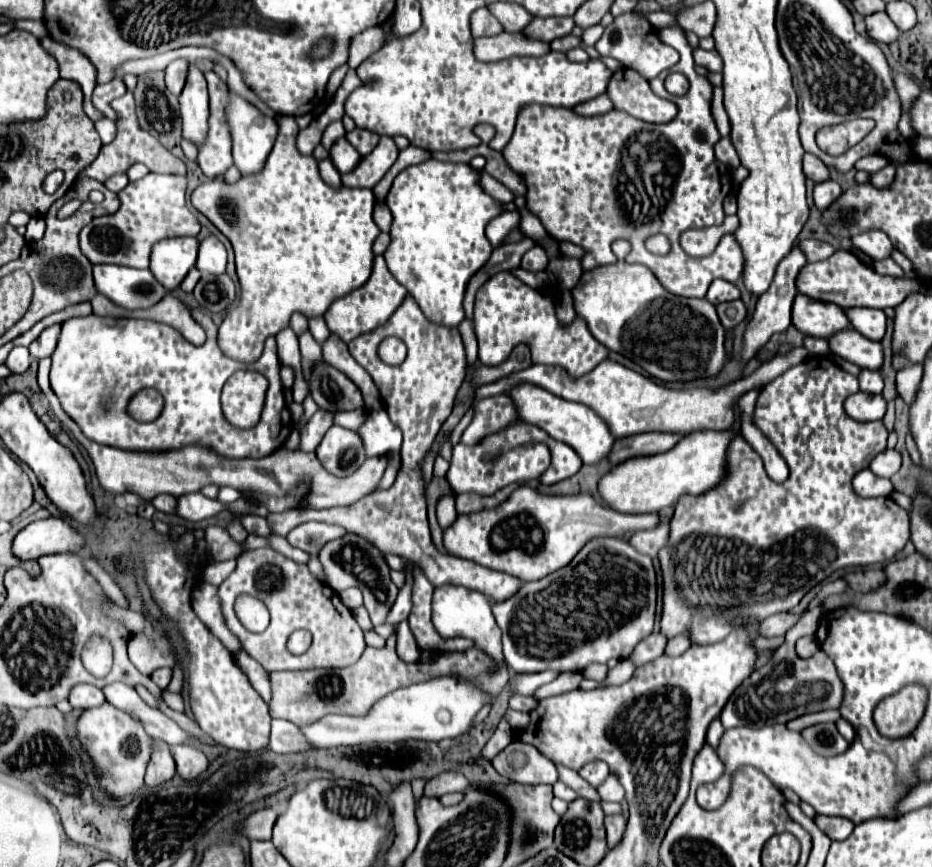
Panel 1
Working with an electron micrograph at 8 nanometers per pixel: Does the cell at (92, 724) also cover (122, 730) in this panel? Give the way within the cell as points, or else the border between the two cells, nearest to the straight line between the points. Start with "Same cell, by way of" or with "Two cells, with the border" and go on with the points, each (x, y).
Same cell, by way of (109, 729)

